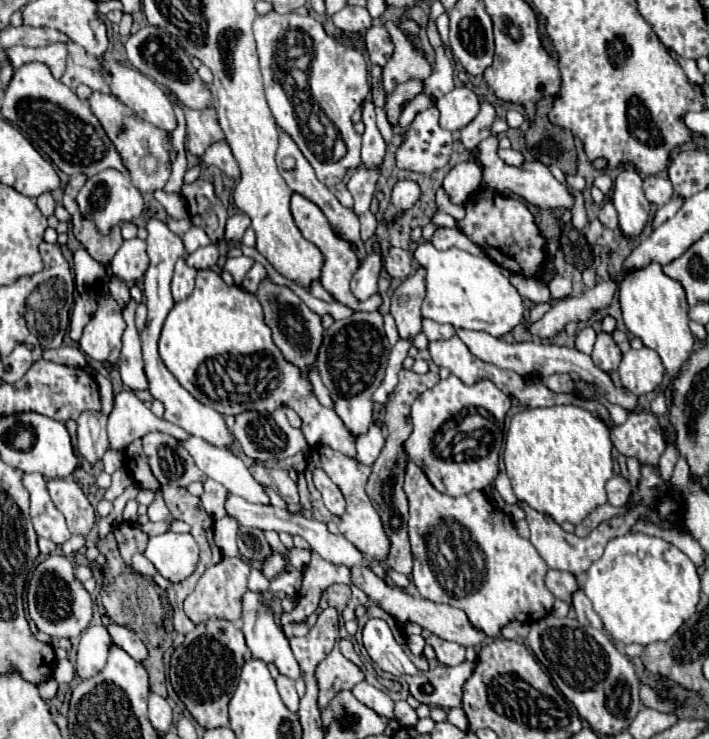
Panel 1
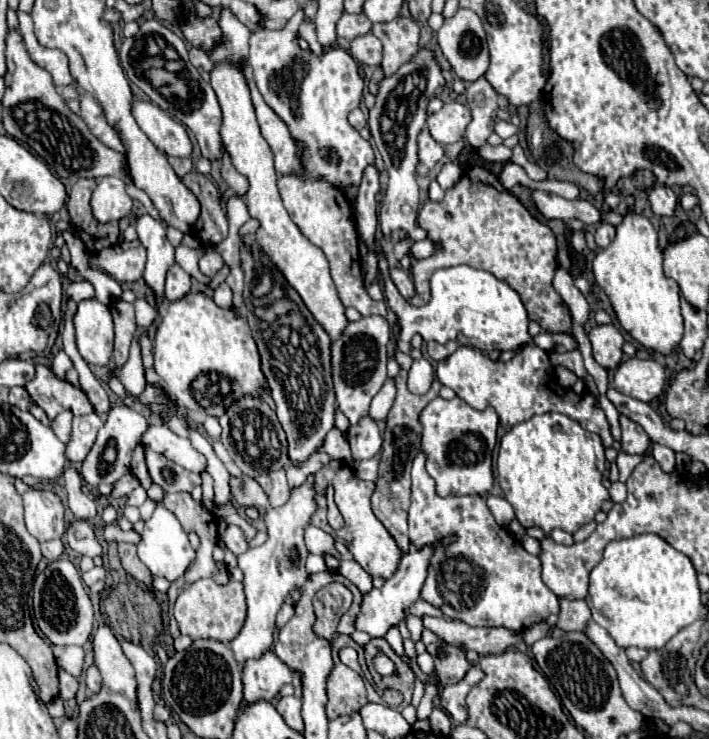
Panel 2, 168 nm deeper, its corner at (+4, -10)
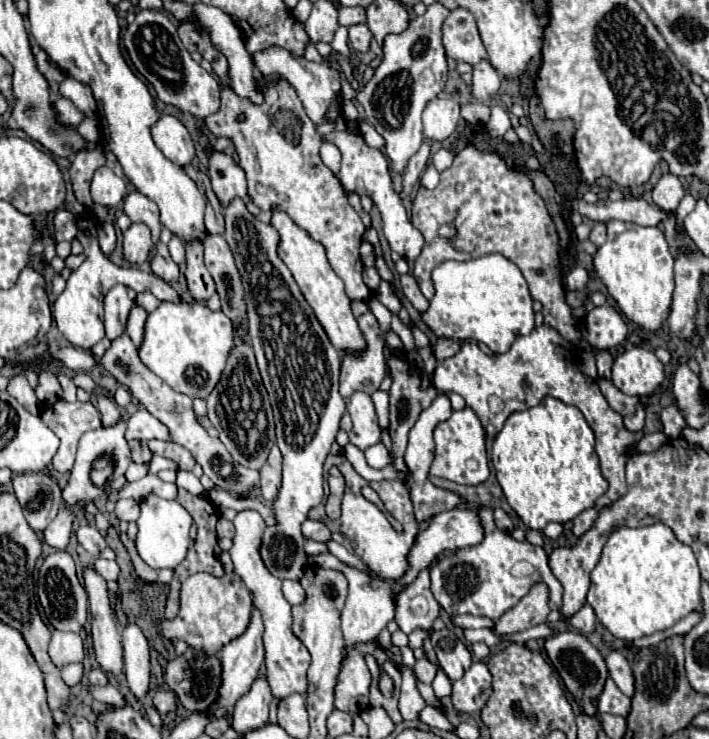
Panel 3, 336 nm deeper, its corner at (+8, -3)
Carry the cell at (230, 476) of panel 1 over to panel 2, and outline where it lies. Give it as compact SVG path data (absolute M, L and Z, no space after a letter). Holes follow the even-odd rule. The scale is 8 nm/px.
M150 424L142 436L142 446L164 454L166 458L174 460L190 472L200 474L202 470L206 470L204 456L190 444L190 440L176 436L164 424Z

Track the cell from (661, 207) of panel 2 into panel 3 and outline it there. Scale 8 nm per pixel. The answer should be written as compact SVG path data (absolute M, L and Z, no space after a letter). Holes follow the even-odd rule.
M662 175L652 189L652 199L662 211L674 211L682 197L686 195L680 179L676 175Z

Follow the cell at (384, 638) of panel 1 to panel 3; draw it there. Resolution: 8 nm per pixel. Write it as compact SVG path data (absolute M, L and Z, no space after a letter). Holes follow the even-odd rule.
M476 659L470 669L452 683L452 695L450 703L458 713L476 713L486 703L486 697L490 697L490 681L492 675L484 661Z

